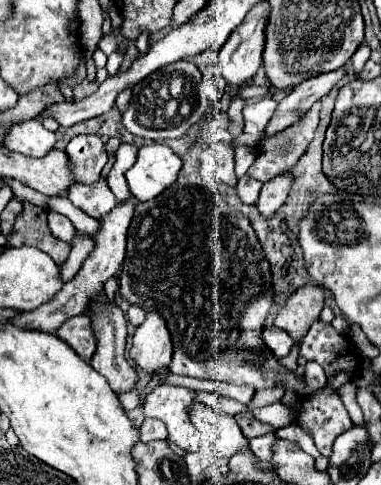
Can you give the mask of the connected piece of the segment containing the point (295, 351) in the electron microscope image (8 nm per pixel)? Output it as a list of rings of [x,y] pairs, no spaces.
[[[293,346],[293,348],[291,348],[291,352],[289,352],[285,358],[281,358],[281,360],[279,360],[279,364],[281,364],[281,366],[285,366],[285,370],[287,370],[287,372],[293,372],[293,370],[297,368],[297,356],[299,356],[299,346]]]

